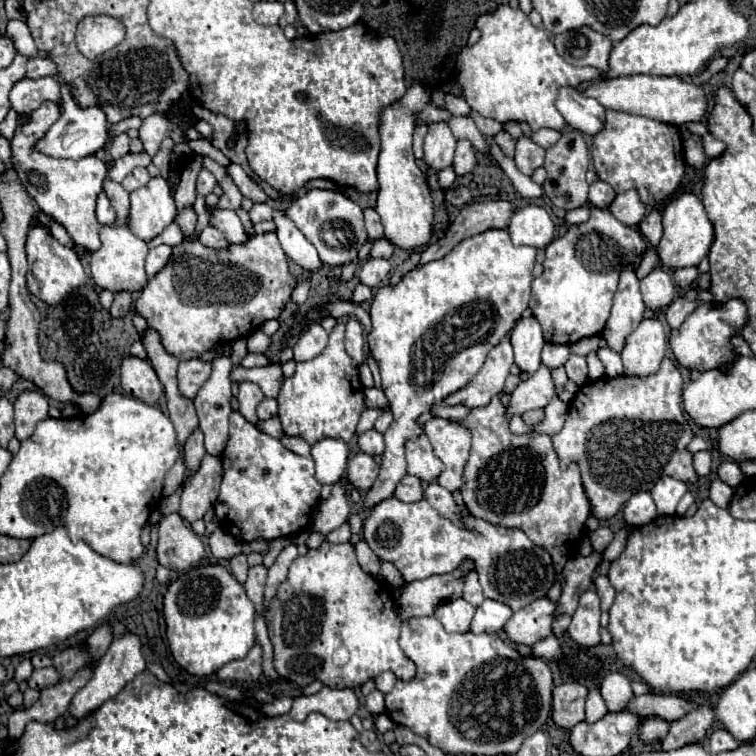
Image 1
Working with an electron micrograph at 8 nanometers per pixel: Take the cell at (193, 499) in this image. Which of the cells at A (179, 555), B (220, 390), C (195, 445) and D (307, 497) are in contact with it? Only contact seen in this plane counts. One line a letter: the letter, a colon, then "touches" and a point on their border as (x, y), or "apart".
A: touches (183, 517)
B: touches (214, 455)
C: touches (198, 468)
D: touches (221, 482)

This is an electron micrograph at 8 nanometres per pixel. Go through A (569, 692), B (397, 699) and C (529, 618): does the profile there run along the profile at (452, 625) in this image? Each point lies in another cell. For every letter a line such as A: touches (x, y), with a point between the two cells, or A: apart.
A: apart
B: touches (445, 629)
C: apart

